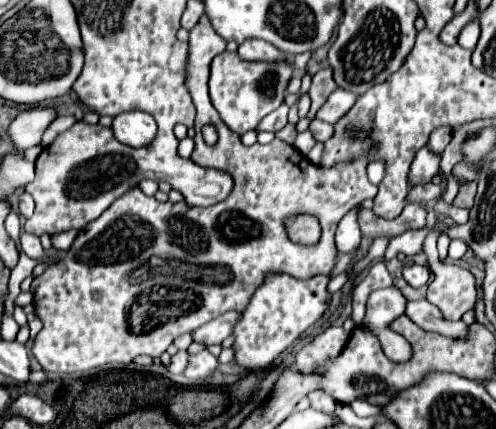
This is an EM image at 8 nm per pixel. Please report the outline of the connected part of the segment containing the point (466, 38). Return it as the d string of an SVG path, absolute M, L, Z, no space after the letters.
M479 24L467 26L467 28L461 32L461 36L459 36L459 44L461 44L463 48L467 48L467 50L473 50L475 44L477 44L477 40L479 40Z

